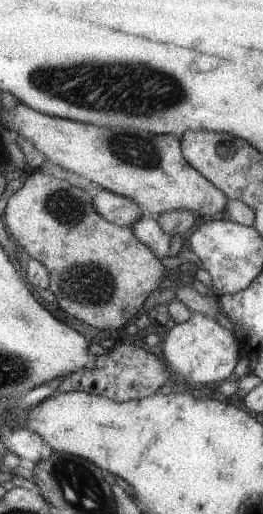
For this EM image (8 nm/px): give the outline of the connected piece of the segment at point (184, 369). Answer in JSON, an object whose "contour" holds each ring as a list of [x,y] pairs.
{"contour":[[[192,313],[187,321],[175,323],[161,339],[162,356],[168,362],[173,380],[183,381],[188,387],[195,384],[213,386],[232,379],[232,369],[242,354],[242,343],[236,339],[234,332],[202,313]]]}

